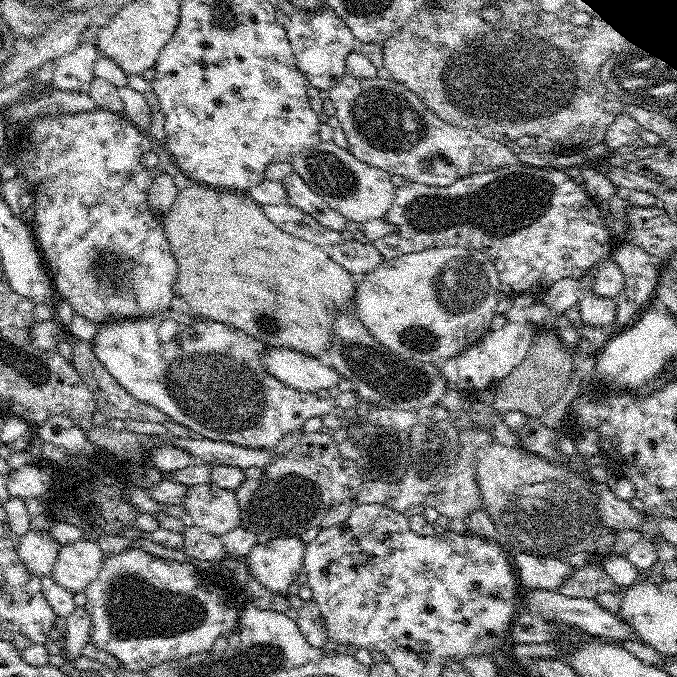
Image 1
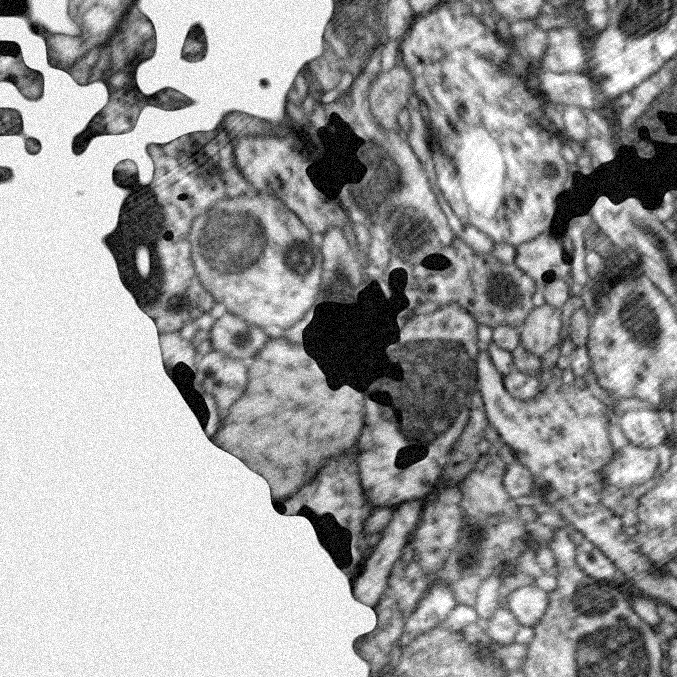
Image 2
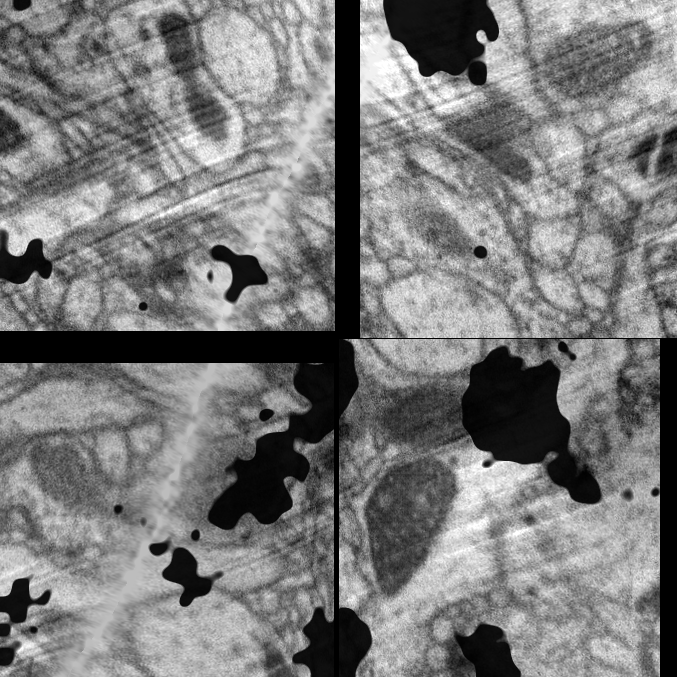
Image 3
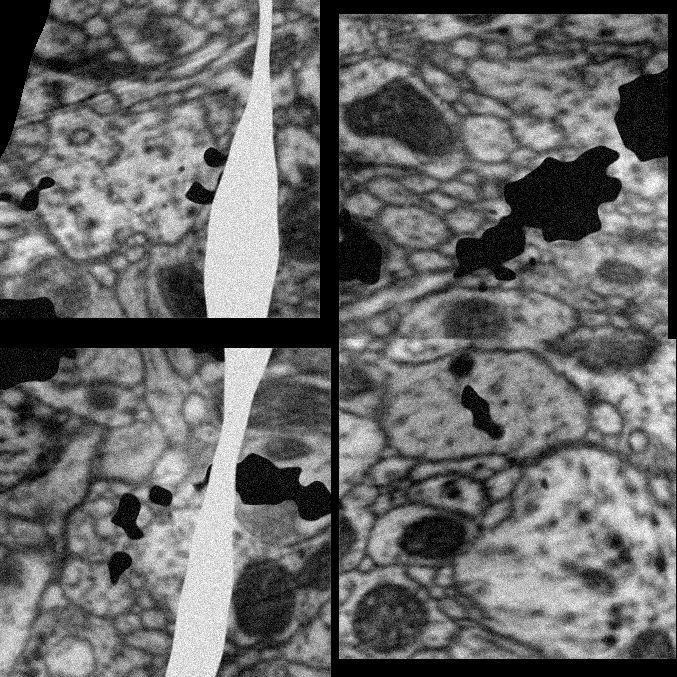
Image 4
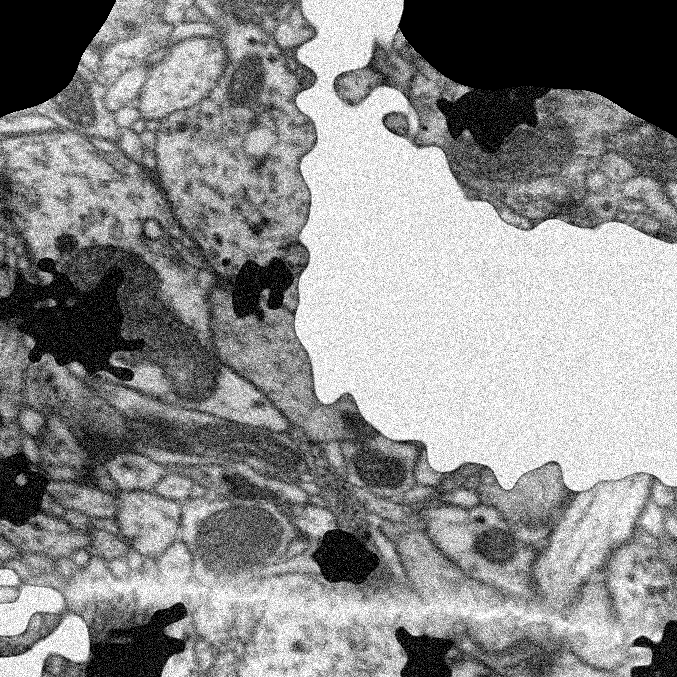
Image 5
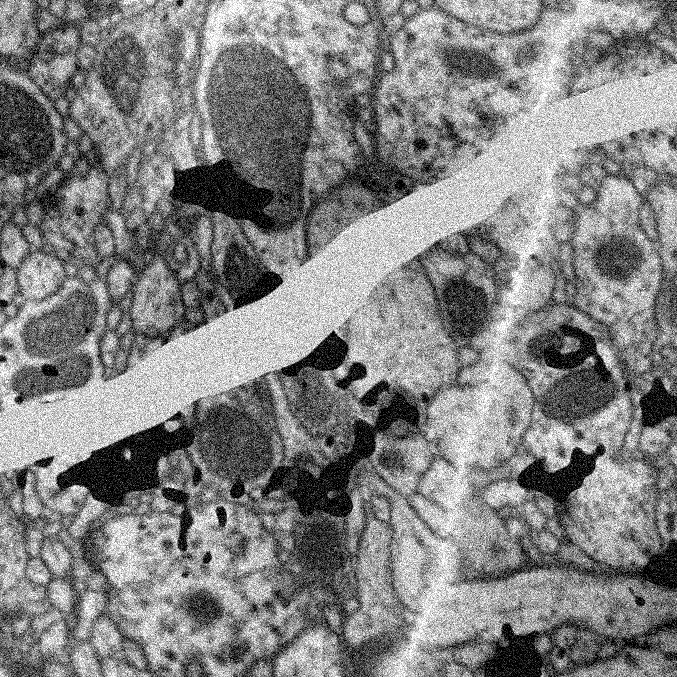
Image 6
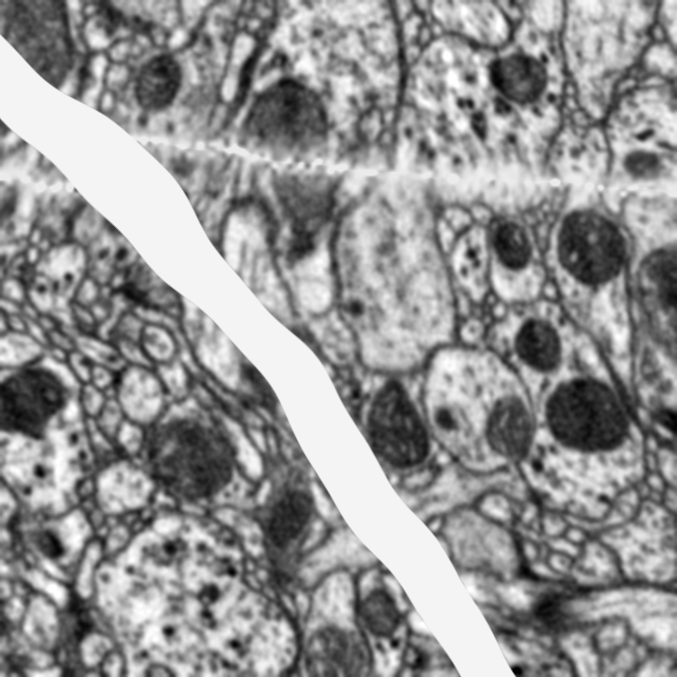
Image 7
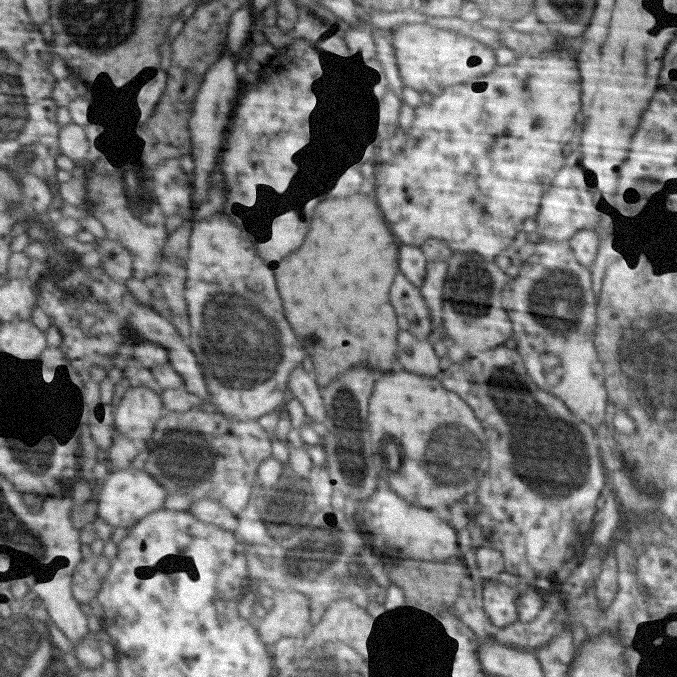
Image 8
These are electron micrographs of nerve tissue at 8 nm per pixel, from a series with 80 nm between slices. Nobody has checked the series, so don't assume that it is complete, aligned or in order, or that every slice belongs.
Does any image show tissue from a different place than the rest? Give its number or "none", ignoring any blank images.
3

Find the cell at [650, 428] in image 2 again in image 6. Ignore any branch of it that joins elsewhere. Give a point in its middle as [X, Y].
[40, 276]

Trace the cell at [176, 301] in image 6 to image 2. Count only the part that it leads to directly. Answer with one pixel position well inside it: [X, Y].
[540, 331]

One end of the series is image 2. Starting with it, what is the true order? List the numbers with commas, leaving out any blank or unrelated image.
2, 8, 1, 4, 7, 5, 6

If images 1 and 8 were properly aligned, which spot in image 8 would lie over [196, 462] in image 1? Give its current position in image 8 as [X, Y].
[168, 365]

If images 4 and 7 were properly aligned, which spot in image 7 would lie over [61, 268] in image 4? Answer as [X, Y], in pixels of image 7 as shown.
[310, 664]

